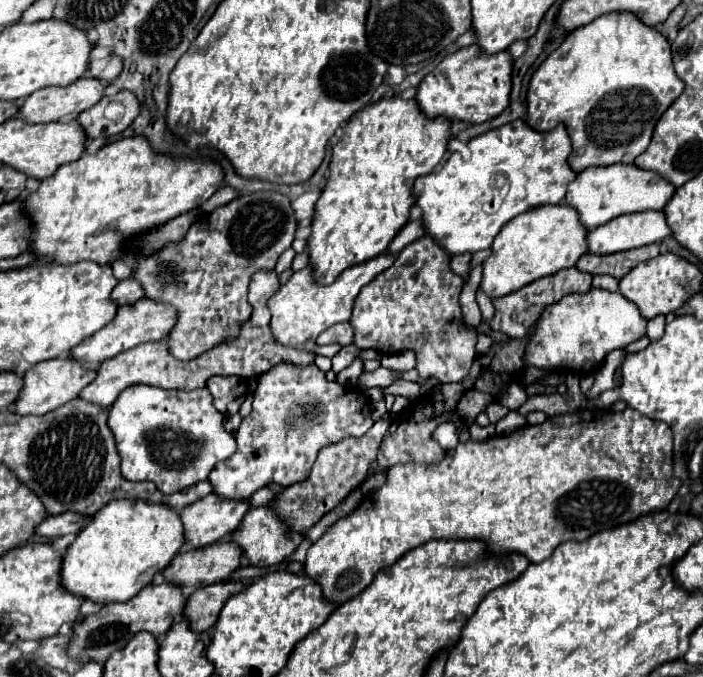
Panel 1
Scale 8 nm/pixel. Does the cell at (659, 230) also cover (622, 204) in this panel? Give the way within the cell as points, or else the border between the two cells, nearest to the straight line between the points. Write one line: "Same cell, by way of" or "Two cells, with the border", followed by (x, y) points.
Two cells, with the border (589, 231), (595, 230), (602, 226), (602, 224), (607, 224), (610, 220), (624, 214), (652, 210), (663, 211)

